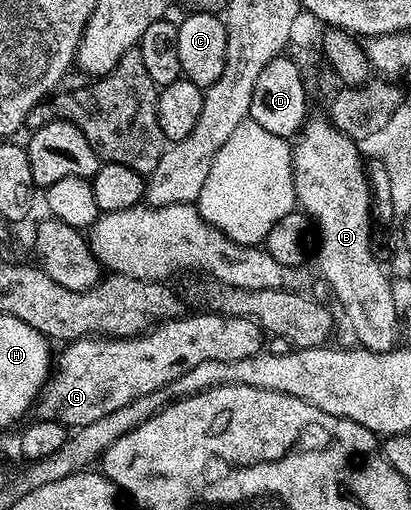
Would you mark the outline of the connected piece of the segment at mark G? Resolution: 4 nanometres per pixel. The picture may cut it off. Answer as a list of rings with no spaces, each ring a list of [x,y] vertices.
[[[203,310],[197,316],[187,316],[181,314],[175,320],[163,320],[161,324],[157,324],[154,328],[149,328],[147,332],[140,333],[139,336],[125,336],[123,338],[113,338],[110,336],[83,336],[80,340],[74,340],[63,345],[64,348],[54,360],[54,367],[49,375],[48,381],[44,383],[44,389],[40,391],[40,395],[36,397],[34,405],[34,416],[37,420],[57,420],[59,424],[71,426],[73,429],[86,426],[90,422],[98,422],[98,418],[106,418],[106,414],[114,414],[114,410],[118,410],[122,406],[126,406],[130,402],[134,402],[134,398],[140,398],[151,392],[157,392],[160,388],[167,388],[170,382],[174,382],[178,378],[182,378],[182,374],[186,374],[186,370],[194,370],[194,366],[200,365],[202,362],[234,362],[238,358],[250,358],[258,355],[265,347],[265,333],[260,325],[256,324],[250,318],[242,318],[241,316],[222,316],[219,312],[211,310]]]

